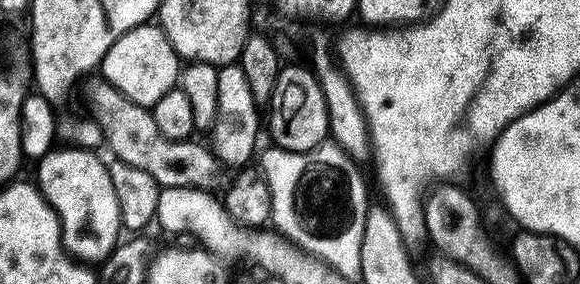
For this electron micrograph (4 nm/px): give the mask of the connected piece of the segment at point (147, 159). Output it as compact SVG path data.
M99 79L91 89L91 97L95 100L95 105L99 108L97 121L103 126L103 135L106 144L111 144L111 149L118 160L125 163L133 163L133 167L141 167L141 171L149 171L149 175L153 175L153 179L157 179L157 183L165 189L185 188L185 189L201 189L204 191L215 191L219 185L219 172L221 166L218 157L210 148L207 149L203 145L198 145L195 139L186 141L174 141L165 135L161 135L161 131L157 127L157 123L153 119L151 109L146 105L138 105L133 103L125 95L121 95L112 85L106 81Z

